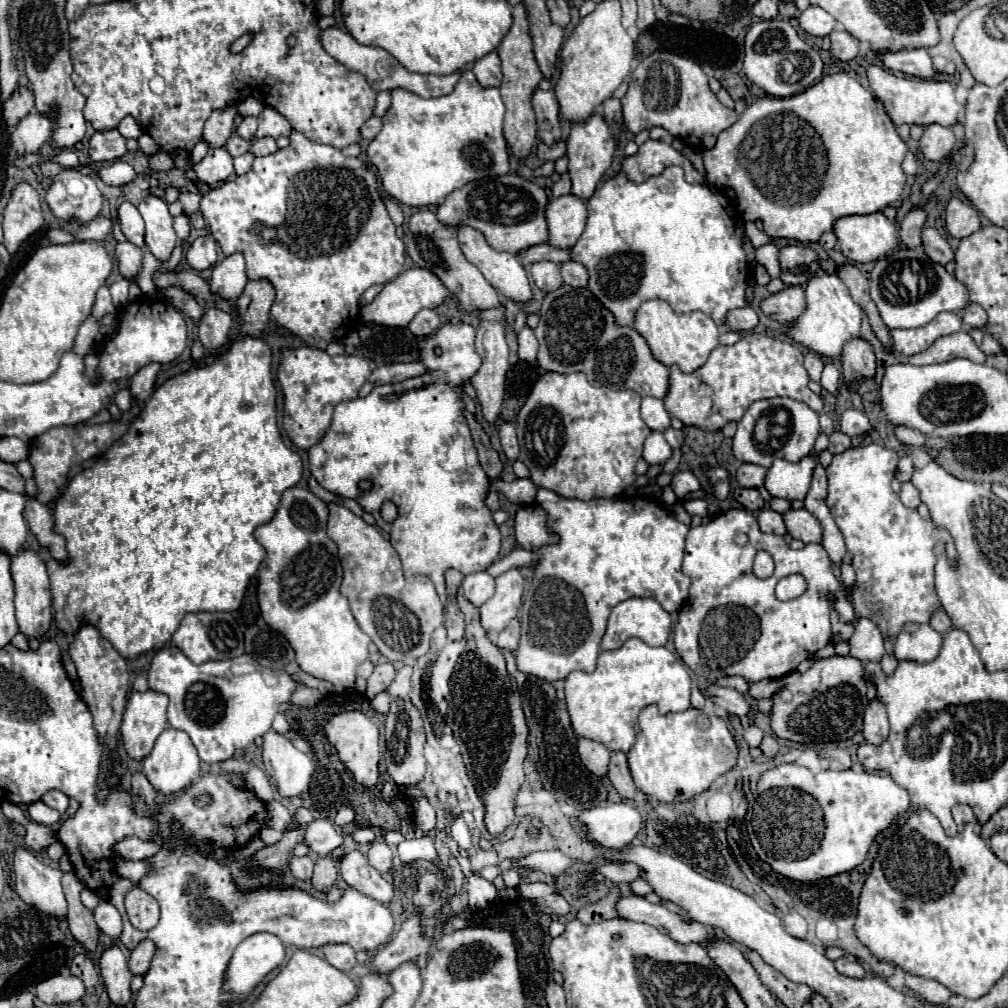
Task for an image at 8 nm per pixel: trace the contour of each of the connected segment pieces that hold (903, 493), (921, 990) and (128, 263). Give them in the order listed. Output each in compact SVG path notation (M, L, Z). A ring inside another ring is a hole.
M910 481L902 483L902 489L900 489L898 495L900 495L900 501L902 501L906 507L916 509L916 507L920 505L920 493L918 493L918 489L916 489Z
M906 973L906 987L910 987L914 993L922 995L928 1003L938 1003L938 1005L944 1005L948 1003L948 999L952 997L952 993L936 983L936 981L928 981L928 979L922 979L922 977L914 977L910 973Z
M122 241L116 245L114 249L114 257L118 261L118 273L128 279L134 281L136 275L142 269L142 259L144 259L144 251L140 247L136 247L130 241Z

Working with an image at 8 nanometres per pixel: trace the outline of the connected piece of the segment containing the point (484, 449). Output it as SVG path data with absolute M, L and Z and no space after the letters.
M464 411L464 415L466 415L468 425L470 425L470 429L472 429L472 439L474 439L474 443L476 443L478 459L480 459L482 469L486 471L486 475L488 475L490 479L498 479L500 473L502 473L502 463L500 463L500 459L498 459L498 453L492 449L488 435L484 433L482 425L472 417L472 413Z

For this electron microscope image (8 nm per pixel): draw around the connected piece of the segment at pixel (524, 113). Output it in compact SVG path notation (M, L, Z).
M518 3L512 9L512 27L506 33L506 37L502 39L502 43L498 45L498 55L502 59L502 83L500 83L500 95L504 99L506 105L506 119L504 119L504 139L510 147L510 153L518 159L524 159L530 155L530 151L536 147L538 139L536 139L536 119L534 119L534 111L532 111L532 93L538 87L542 73L536 65L534 59L534 51L532 51L532 39L528 35L528 15L526 15L526 7L522 3Z

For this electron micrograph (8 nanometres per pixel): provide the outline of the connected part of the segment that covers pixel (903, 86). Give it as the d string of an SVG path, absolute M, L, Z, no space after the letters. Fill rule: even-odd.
M872 65L868 69L868 81L870 81L870 89L874 91L874 95L884 103L886 113L890 115L894 125L938 123L938 125L944 125L944 127L952 127L954 123L958 123L958 117L964 111L964 105L958 103L956 97L954 97L954 85L950 81L898 77L892 71L886 71L878 65Z

